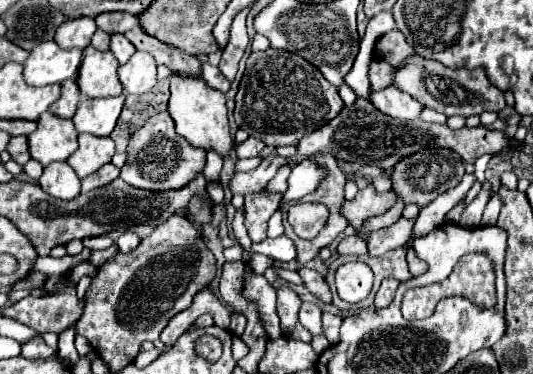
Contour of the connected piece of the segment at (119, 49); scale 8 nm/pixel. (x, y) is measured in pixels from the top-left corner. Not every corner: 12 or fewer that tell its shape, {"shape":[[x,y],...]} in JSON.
{"shape":[[124,35],[110,37],[110,51],[124,65],[134,55],[134,45]]}

